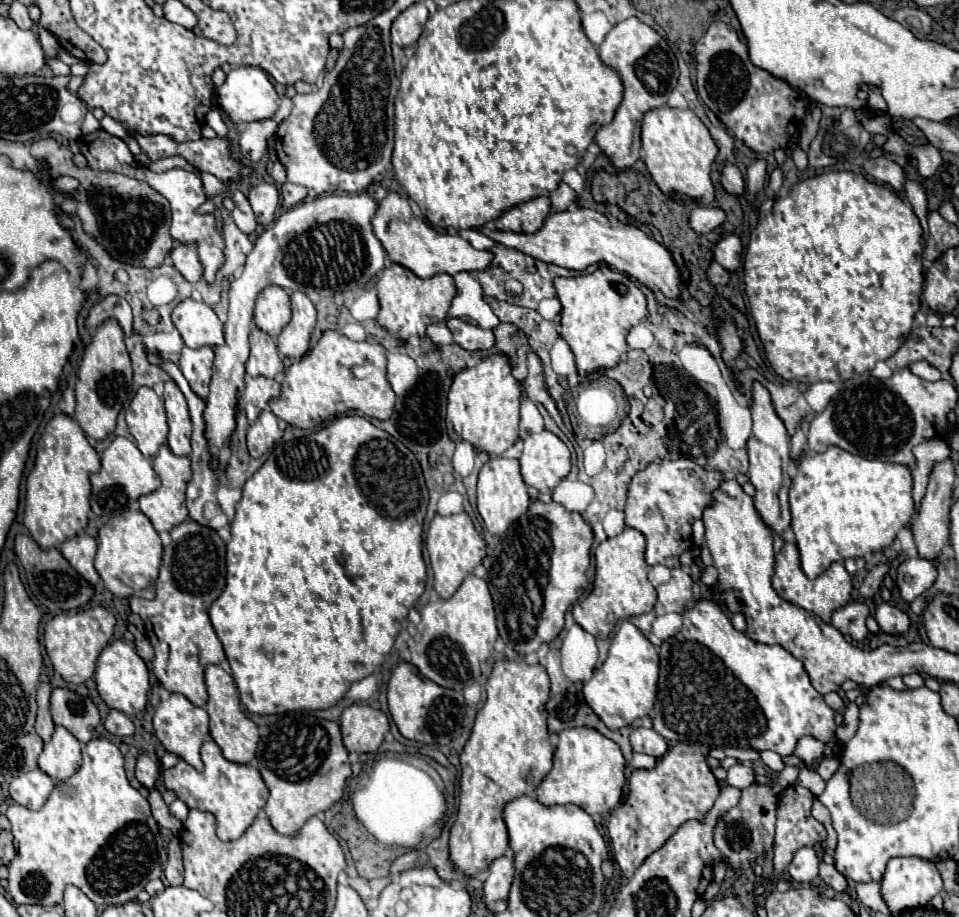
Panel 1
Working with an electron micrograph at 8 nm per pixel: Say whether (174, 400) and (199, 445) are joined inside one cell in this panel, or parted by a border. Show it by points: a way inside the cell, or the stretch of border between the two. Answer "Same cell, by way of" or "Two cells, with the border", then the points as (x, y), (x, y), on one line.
Two cells, with the border (171, 379), (177, 383), (181, 392), (185, 395), (193, 423), (190, 441), (192, 451), (190, 451), (189, 457)

